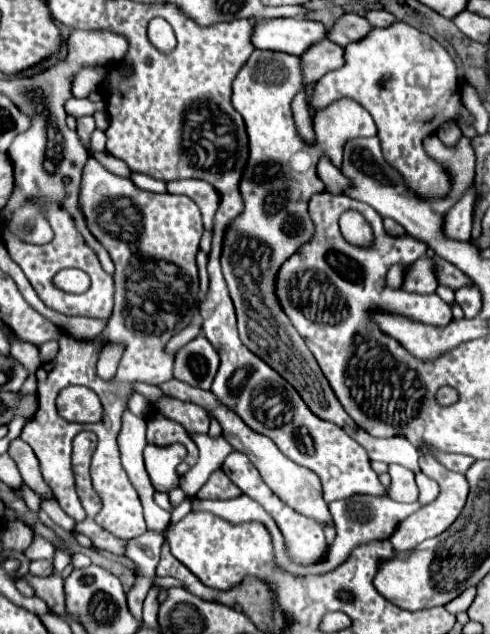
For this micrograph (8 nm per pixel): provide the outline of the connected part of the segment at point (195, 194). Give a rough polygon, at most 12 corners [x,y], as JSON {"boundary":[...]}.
{"boundary":[[176,179],[168,193],[196,201],[204,219],[200,251],[210,253],[212,225],[220,203],[202,179]]}

